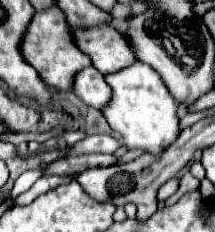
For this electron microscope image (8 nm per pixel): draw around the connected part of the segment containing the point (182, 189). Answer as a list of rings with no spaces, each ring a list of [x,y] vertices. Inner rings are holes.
[[[183,170],[181,176],[179,176],[179,188],[177,188],[177,192],[175,192],[173,196],[169,196],[169,198],[165,200],[165,206],[175,204],[183,194],[187,194],[189,190],[197,190],[197,188],[199,188],[199,180],[197,180],[193,174],[189,174],[187,170]]]

